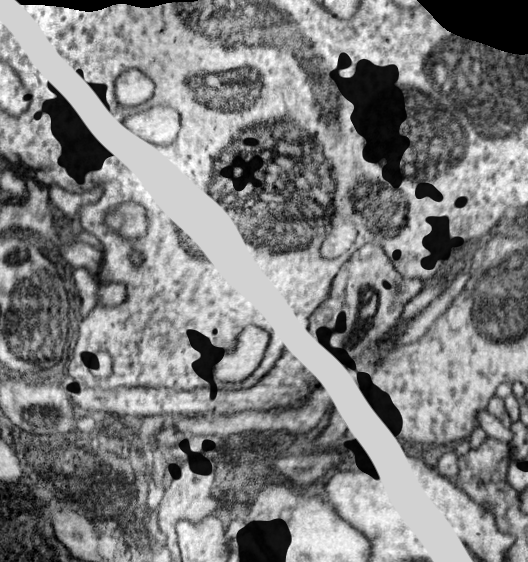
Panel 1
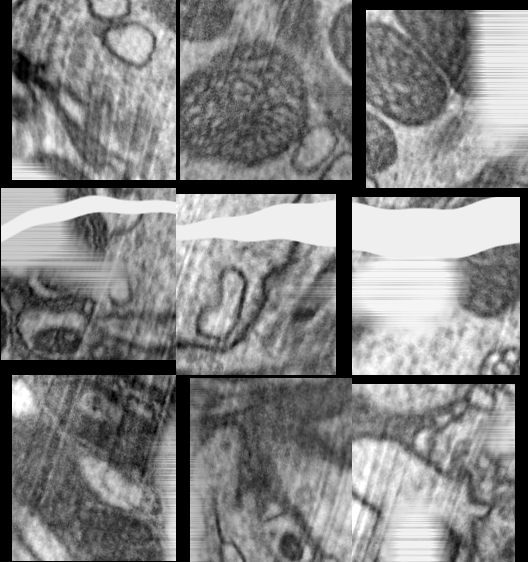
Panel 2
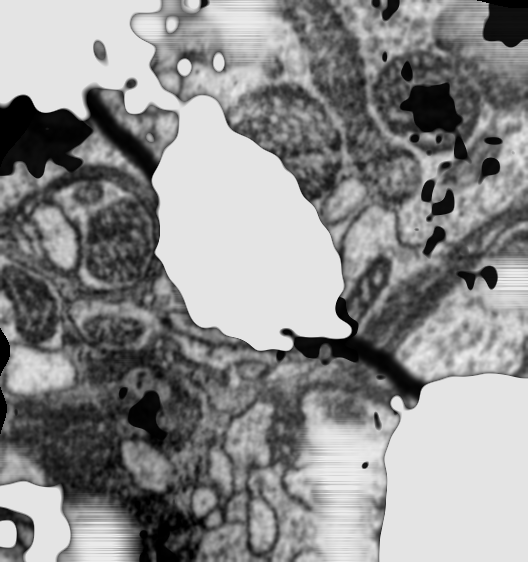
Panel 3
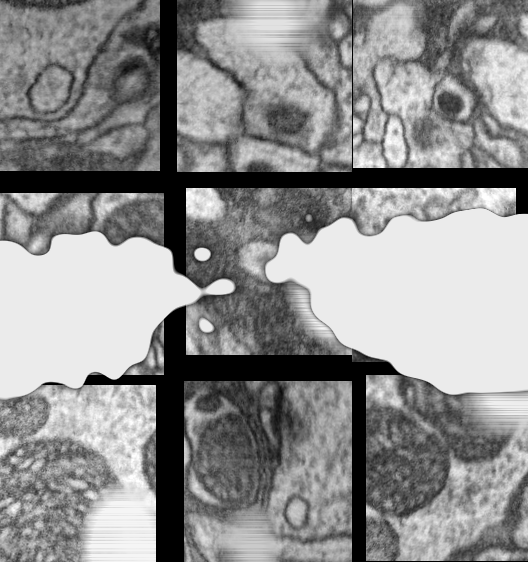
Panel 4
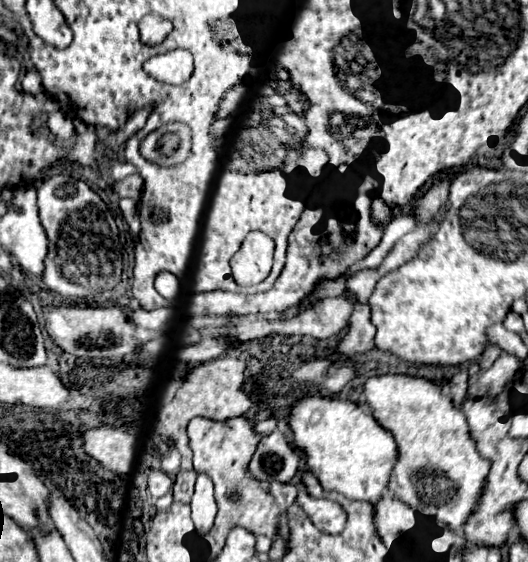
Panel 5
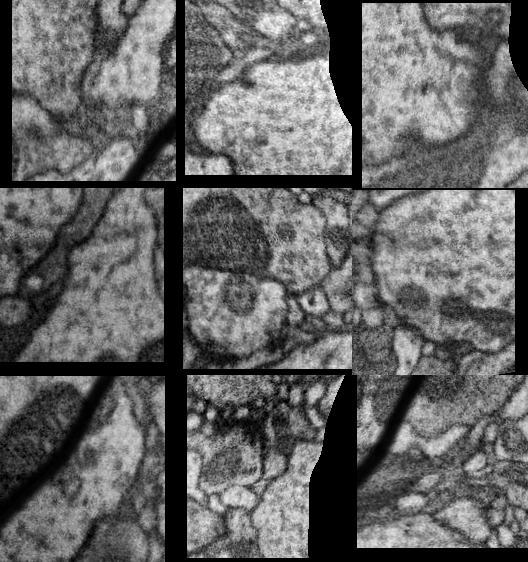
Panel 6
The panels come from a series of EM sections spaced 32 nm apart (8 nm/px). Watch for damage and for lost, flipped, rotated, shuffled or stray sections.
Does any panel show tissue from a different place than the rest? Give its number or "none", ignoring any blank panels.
6

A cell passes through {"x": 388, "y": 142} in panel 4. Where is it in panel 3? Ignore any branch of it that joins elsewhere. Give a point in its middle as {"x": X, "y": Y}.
{"x": 263, "y": 531}

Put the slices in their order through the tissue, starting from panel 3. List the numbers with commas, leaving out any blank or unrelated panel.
3, 2, 1, 5, 4

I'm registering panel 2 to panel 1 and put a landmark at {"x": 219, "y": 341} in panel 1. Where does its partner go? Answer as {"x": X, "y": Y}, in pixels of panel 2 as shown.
{"x": 202, "y": 284}

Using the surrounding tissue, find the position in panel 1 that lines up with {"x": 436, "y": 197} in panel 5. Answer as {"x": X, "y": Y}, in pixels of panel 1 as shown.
{"x": 455, "y": 269}

